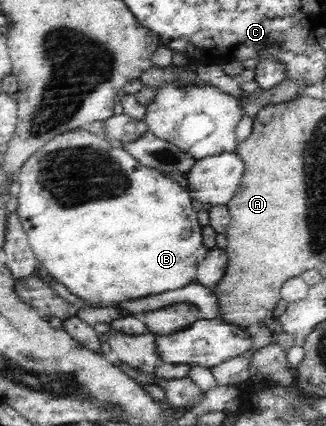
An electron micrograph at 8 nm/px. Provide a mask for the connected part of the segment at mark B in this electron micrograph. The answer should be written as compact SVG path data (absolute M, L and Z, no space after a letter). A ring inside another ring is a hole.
M88 127L69 130L49 140L24 162L16 180L20 185L20 192L16 198L16 211L33 254L36 256L38 266L48 271L72 295L76 295L78 299L89 304L89 307L110 307L126 300L144 298L150 294L161 294L176 290L176 288L184 288L183 286L188 286L194 282L194 278L197 277L198 266L209 252L209 249L204 246L203 228L196 217L196 210L192 205L193 198L187 190L187 185L163 172L144 166L123 148L111 147L105 139L92 133Z

